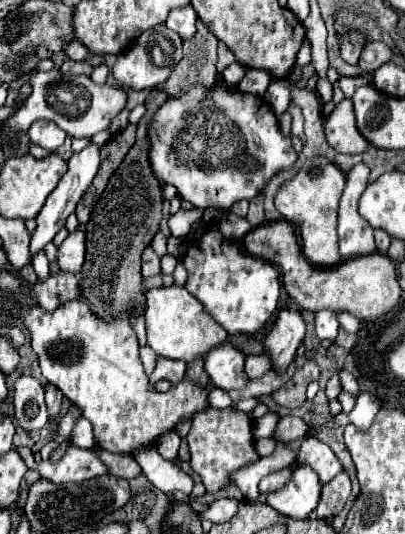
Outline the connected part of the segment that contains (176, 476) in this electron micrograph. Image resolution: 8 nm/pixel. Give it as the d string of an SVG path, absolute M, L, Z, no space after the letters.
M148 450L146 454L134 454L134 458L144 470L144 476L148 480L156 480L156 488L164 490L166 494L180 490L186 496L190 496L194 488L192 478L186 472L182 472L178 466L174 466L170 460L162 458L158 450Z

